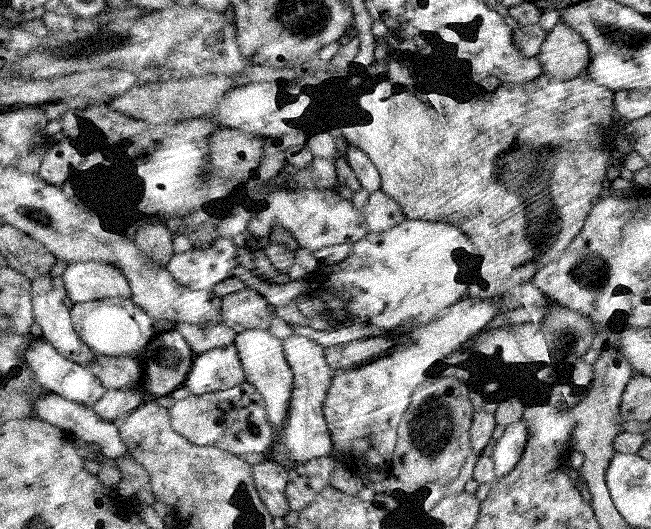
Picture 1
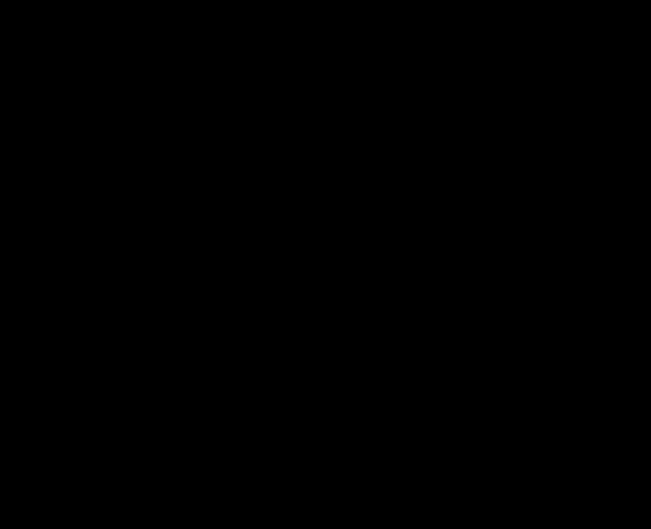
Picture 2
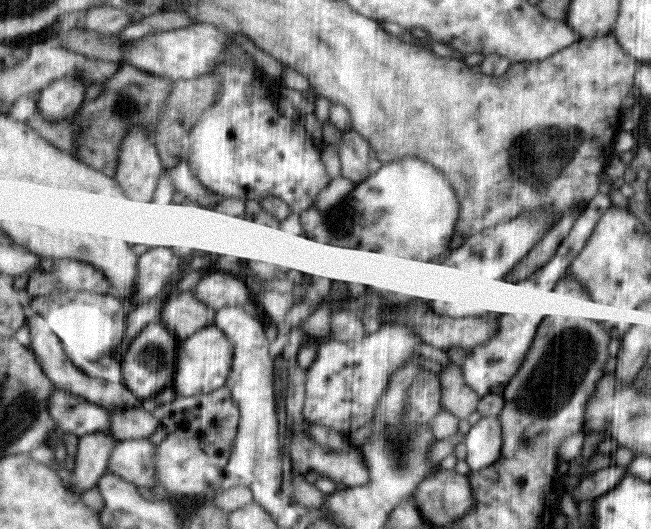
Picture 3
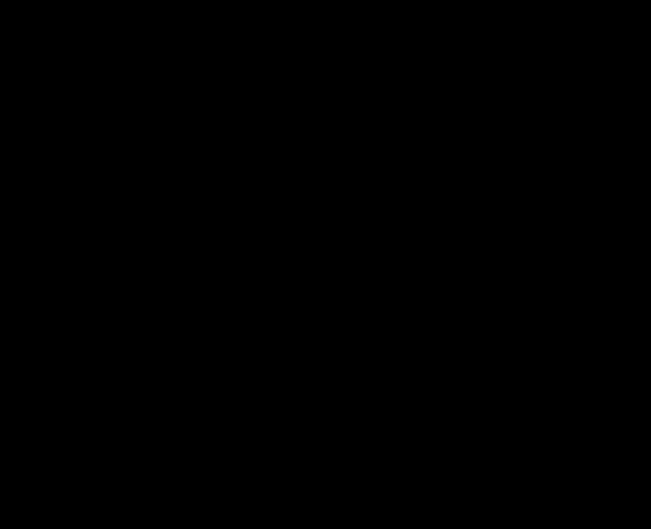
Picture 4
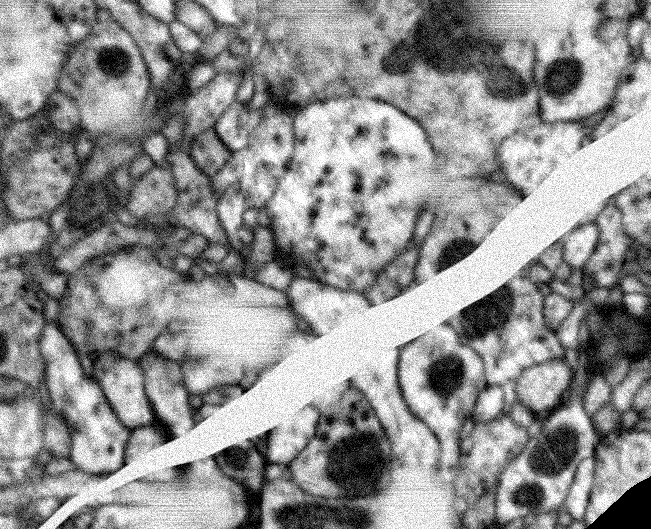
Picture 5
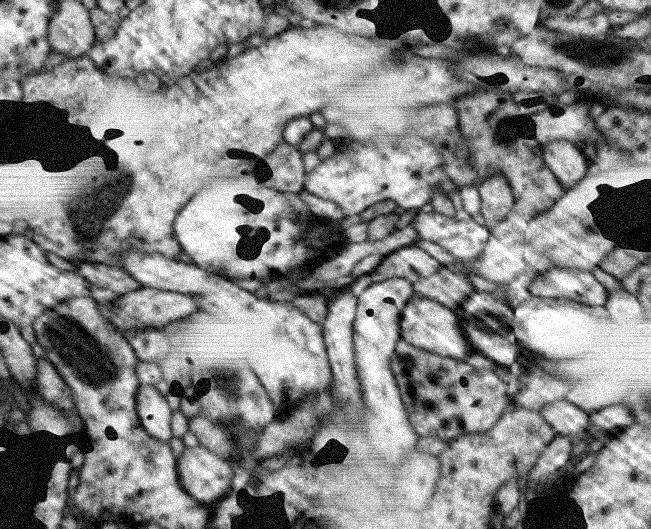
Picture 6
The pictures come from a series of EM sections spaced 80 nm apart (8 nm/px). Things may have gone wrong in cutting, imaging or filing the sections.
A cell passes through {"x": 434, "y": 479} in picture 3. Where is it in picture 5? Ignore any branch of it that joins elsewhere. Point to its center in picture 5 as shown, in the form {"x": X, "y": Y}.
{"x": 544, "y": 386}

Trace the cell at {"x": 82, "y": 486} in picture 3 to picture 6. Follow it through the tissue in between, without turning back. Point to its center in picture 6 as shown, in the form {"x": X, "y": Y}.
{"x": 568, "y": 420}

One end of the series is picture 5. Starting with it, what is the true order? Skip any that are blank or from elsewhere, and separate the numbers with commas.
5, 1, 6, 3

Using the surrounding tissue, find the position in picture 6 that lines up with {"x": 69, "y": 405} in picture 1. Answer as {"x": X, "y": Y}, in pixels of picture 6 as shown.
{"x": 610, "y": 405}

